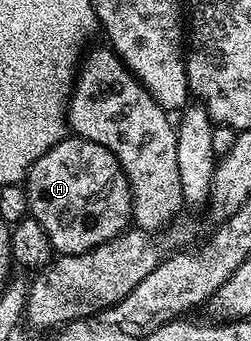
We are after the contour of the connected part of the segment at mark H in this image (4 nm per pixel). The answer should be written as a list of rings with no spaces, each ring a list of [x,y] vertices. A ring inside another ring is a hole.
[[[64,137],[27,170],[27,207],[30,218],[45,229],[59,255],[80,255],[128,230],[131,183],[117,157],[88,139]]]

